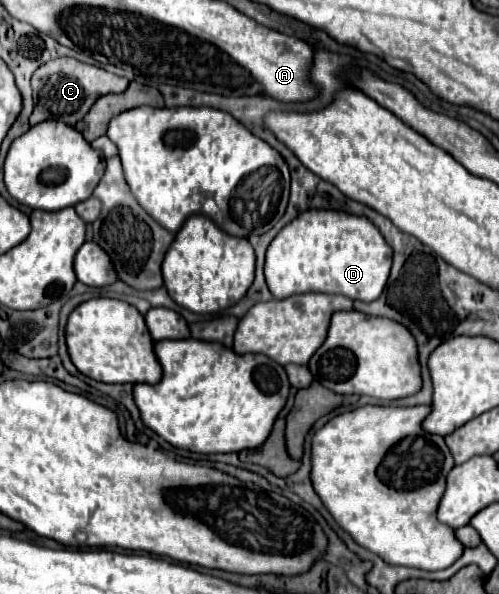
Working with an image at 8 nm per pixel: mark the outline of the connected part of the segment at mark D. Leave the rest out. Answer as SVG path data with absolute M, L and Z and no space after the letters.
M308 209L274 237L266 251L264 275L276 299L296 293L334 293L374 301L388 281L390 265L392 247L370 219L336 209Z

